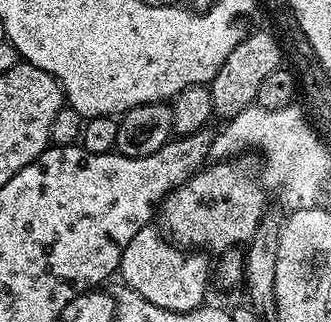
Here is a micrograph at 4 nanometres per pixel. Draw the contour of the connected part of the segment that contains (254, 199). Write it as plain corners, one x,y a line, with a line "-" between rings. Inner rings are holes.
233,160
214,161
165,197
159,206
159,226
168,241
175,246
208,252
213,256
252,242
267,213
267,190
256,177
253,179
247,167
236,164
-
237,206
245,206
245,211
237,210

